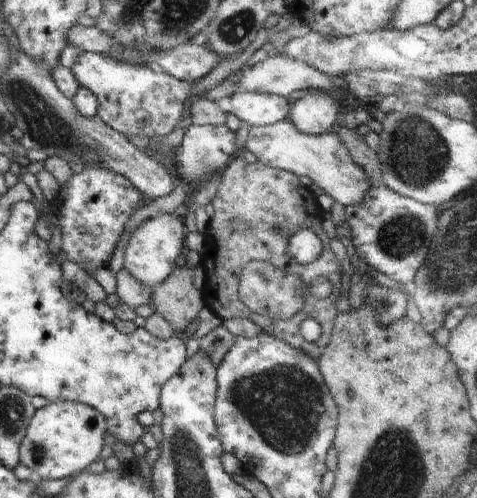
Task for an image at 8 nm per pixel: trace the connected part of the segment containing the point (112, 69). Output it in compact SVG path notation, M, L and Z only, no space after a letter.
M84 51L78 55L77 61L71 66L77 82L88 88L99 102L97 117L102 119L111 129L124 133L127 137L142 135L154 139L168 134L183 118L184 102L190 97L192 85L190 81L181 81L160 70L152 70L148 66L138 66L112 60L105 54Z

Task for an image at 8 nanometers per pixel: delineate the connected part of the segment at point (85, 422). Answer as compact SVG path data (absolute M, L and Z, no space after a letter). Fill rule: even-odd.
M72 401L44 404L42 408L36 410L31 422L28 423L26 434L19 446L19 464L30 468L33 476L40 480L58 480L77 474L95 460L100 459L105 432L107 432L105 416L102 416L96 408Z

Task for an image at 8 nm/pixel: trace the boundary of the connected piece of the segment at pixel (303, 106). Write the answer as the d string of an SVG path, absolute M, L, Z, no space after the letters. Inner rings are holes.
M312 92L291 105L288 120L306 134L328 133L340 122L340 105L328 92Z

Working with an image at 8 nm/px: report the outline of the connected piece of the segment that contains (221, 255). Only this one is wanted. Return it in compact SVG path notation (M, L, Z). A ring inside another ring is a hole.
M242 156L231 159L221 176L219 189L213 198L214 216L209 220L204 233L204 252L200 255L200 265L204 268L206 286L202 290L203 301L222 321L229 318L246 317L254 321L261 330L276 338L285 340L293 347L302 349L313 359L318 360L327 344L331 342L331 332L335 316L345 306L341 288L341 265L330 249L331 236L326 236L322 228L323 211L317 202L317 193L300 183L298 175L277 169L260 161L247 163ZM241 219L250 223L250 229L233 231L231 221ZM282 224L288 229L284 233L274 234L276 226ZM300 229L311 230L323 244L320 256L312 262L300 264L288 254L288 234ZM250 261L262 261L273 264L275 267L297 274L304 284L310 284L318 277L331 282L331 293L328 298L314 298L308 294L304 299L302 310L288 320L270 318L268 315L259 315L252 312L239 297L239 278L245 264ZM307 318L314 318L322 327L322 334L317 341L309 343L300 333L300 323Z

